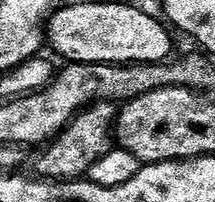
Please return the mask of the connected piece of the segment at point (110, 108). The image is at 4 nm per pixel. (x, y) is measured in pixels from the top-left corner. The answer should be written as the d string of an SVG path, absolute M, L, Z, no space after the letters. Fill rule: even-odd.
M102 102L78 112L68 128L44 149L37 160L38 177L46 180L80 180L88 177L91 166L115 148L115 125L119 108L116 103Z

